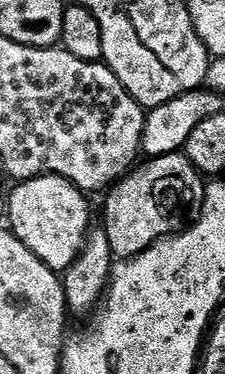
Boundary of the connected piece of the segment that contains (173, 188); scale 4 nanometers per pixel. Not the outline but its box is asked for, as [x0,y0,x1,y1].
[103,152,206,262]

